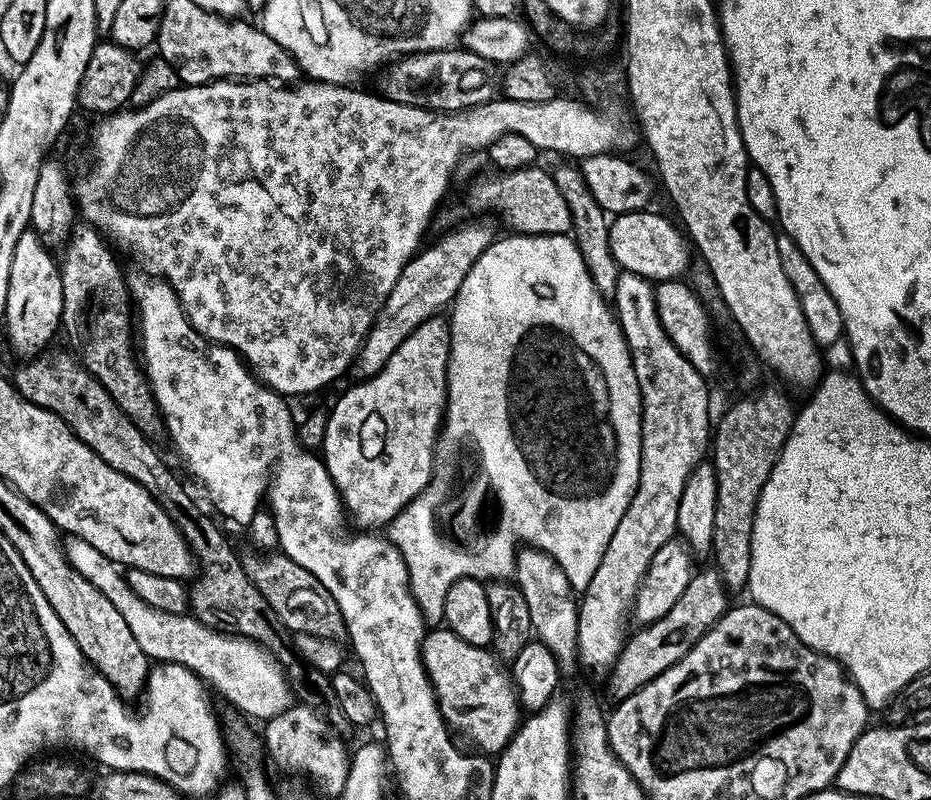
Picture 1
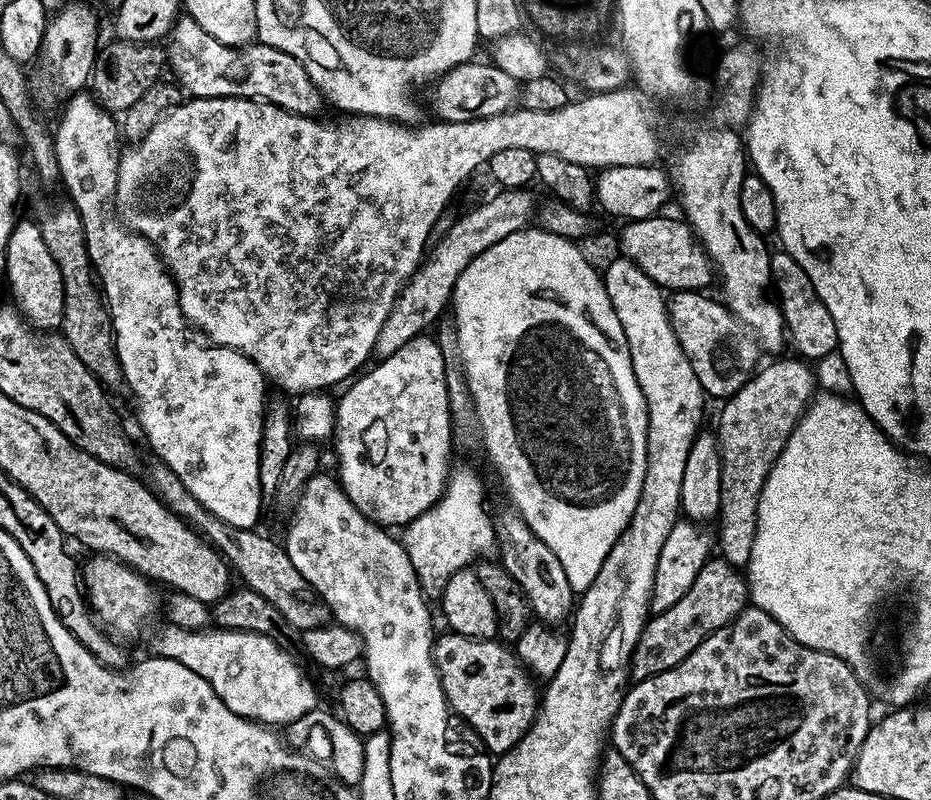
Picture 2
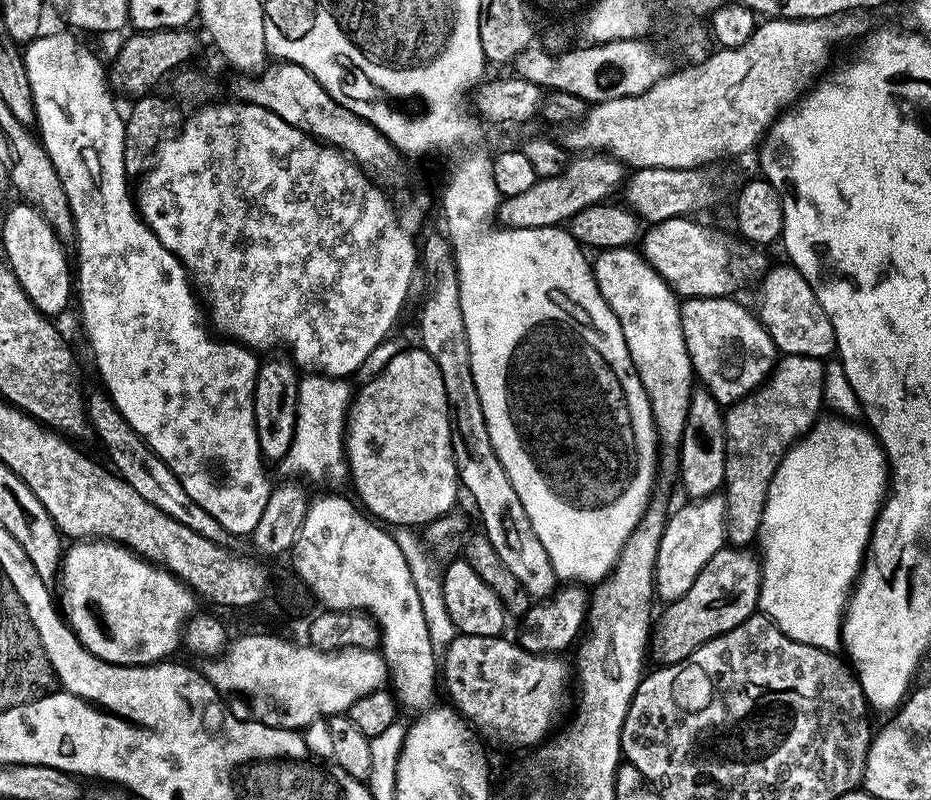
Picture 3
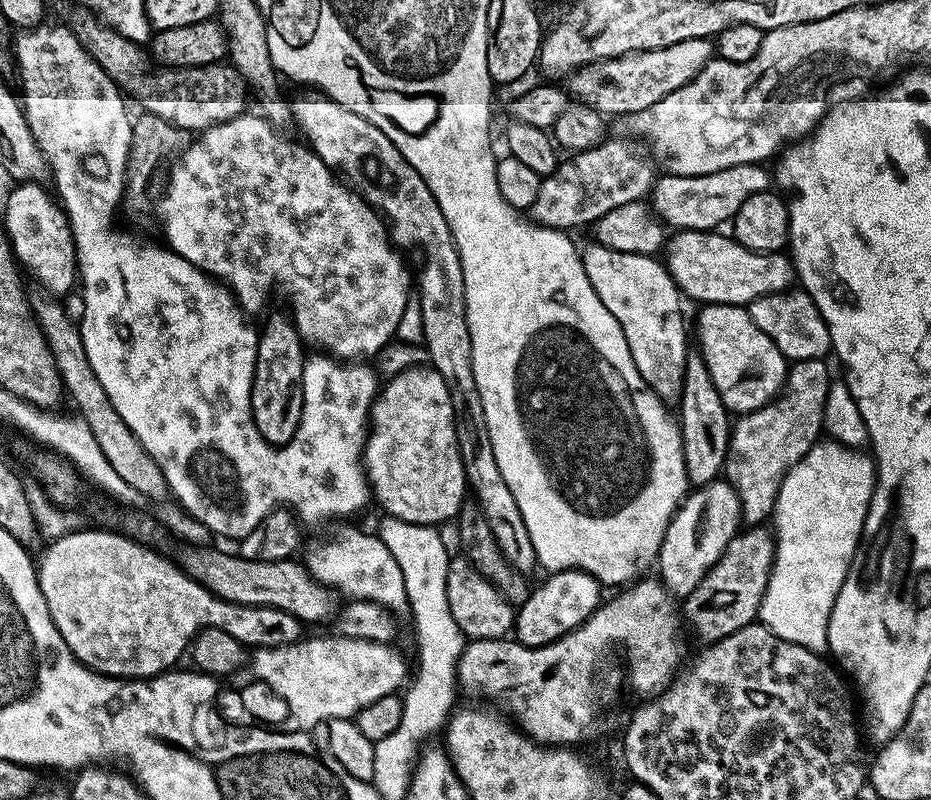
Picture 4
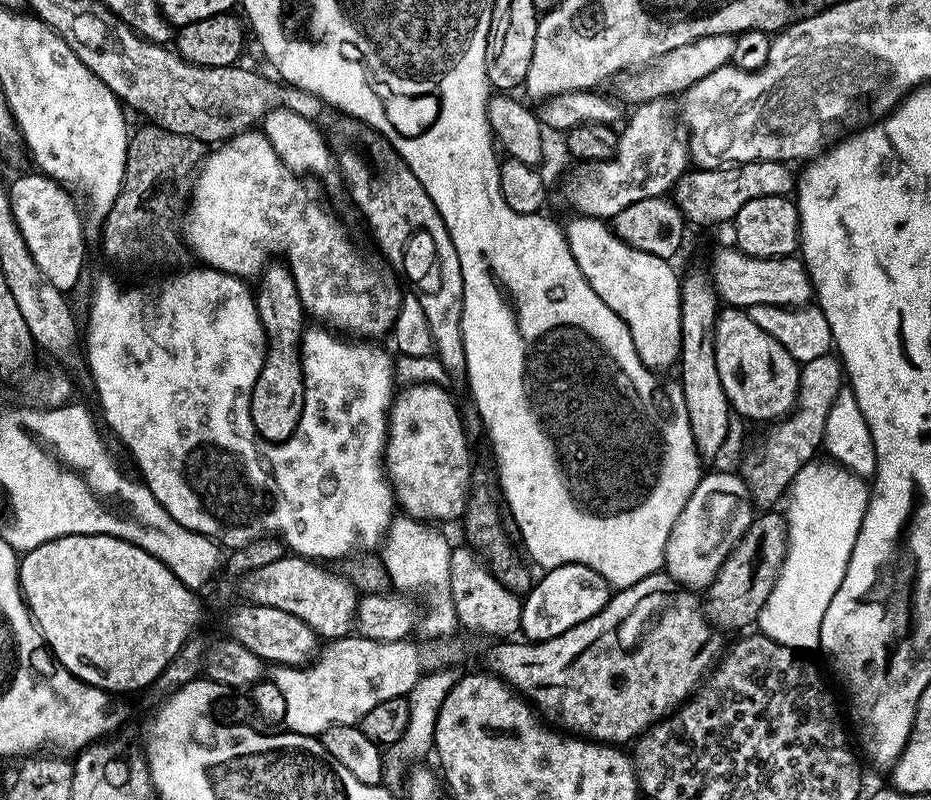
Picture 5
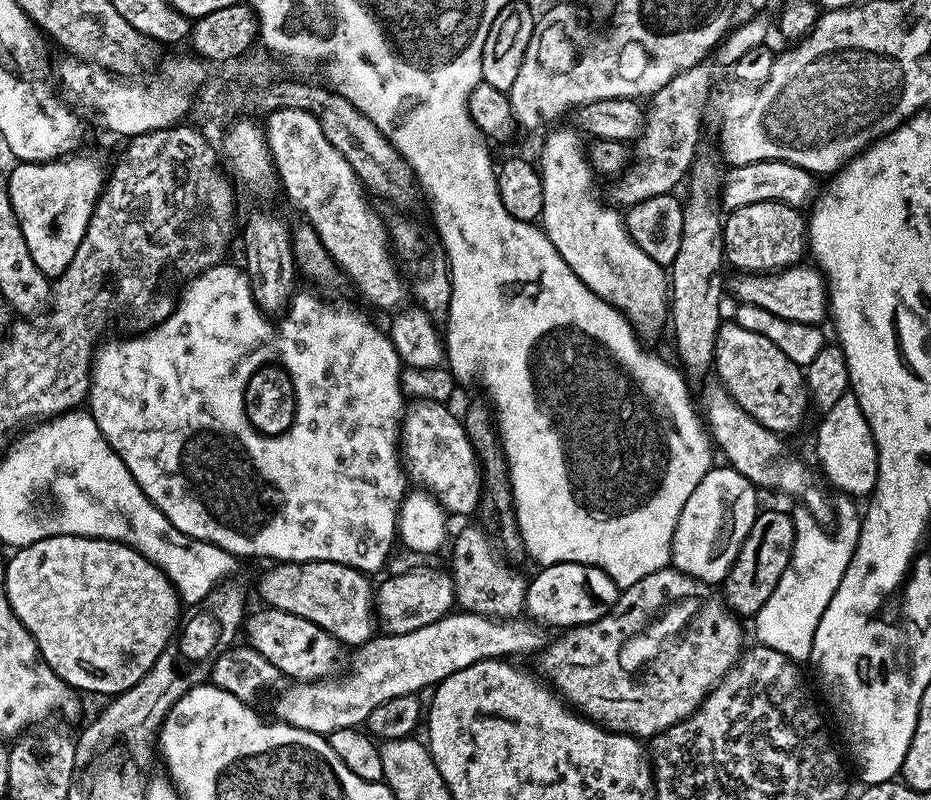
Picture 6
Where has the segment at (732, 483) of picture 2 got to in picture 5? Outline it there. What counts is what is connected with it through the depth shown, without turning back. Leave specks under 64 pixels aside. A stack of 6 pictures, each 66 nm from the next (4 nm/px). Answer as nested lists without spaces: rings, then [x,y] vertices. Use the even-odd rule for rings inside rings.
[[[835,355],[814,358],[800,369],[800,393],[796,406],[787,416],[775,421],[764,436],[760,448],[752,448],[744,456],[738,467],[739,475],[744,477],[744,485],[752,495],[753,505],[760,510],[772,510],[776,503],[785,499],[793,478],[802,470],[802,466],[817,459],[824,442],[826,418],[834,398],[838,398],[841,388],[845,387],[844,365]]]

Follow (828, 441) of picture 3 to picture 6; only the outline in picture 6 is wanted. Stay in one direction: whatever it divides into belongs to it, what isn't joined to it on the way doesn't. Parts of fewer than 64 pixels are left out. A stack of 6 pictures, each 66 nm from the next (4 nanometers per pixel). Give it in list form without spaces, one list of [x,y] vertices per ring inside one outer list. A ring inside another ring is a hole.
[[[844,501],[835,505],[840,529],[831,540],[827,536],[825,525],[817,523],[815,517],[804,514],[796,520],[796,541],[792,547],[792,561],[786,566],[774,594],[762,606],[762,610],[754,617],[756,623],[756,640],[767,648],[786,654],[788,659],[804,662],[812,655],[814,634],[818,630],[818,622],[830,606],[830,598],[838,590],[842,578],[852,561],[856,543],[860,537],[860,521],[858,508],[853,501]]]

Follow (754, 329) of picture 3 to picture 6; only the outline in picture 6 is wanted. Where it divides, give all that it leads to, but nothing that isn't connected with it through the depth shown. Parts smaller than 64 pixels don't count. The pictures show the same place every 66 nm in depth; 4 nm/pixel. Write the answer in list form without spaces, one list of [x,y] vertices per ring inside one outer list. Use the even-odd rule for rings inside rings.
[[[721,323],[716,339],[715,368],[720,374],[719,381],[734,400],[772,432],[787,434],[794,431],[810,409],[805,369],[786,358],[770,338],[756,334],[746,326]]]

